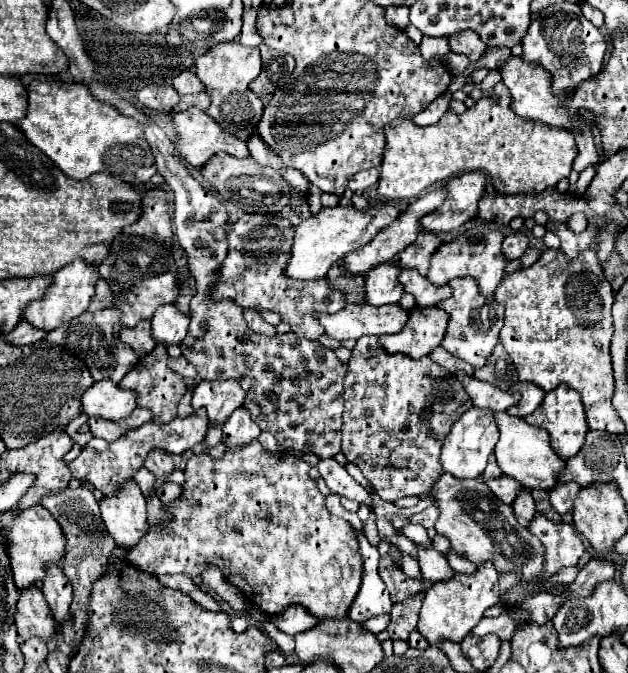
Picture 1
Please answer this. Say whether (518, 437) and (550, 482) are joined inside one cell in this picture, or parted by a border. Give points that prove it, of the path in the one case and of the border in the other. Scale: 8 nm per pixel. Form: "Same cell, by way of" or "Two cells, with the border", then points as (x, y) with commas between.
Same cell, by way of (527, 446)

